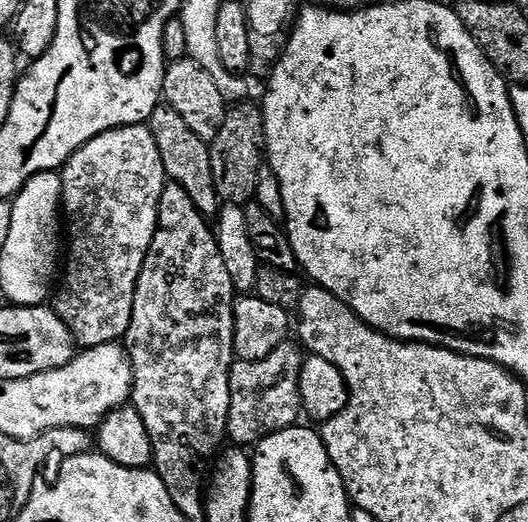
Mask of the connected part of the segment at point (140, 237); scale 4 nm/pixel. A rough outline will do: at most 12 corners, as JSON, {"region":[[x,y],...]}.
{"region":[[147,124],[61,169],[63,289],[83,348],[122,341],[169,183]]}

